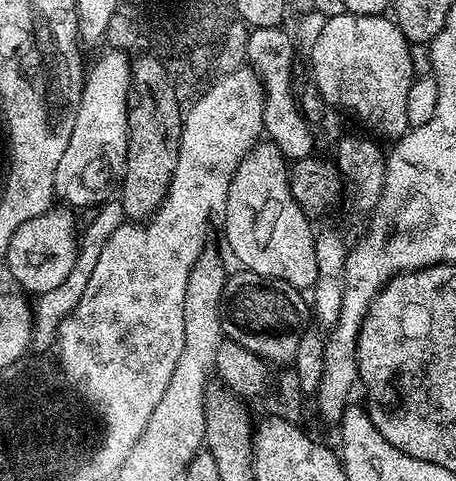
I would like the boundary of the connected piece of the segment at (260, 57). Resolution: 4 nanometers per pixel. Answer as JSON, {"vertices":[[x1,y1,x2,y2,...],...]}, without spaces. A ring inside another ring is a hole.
{"vertices":[[275,26,274,28,258,28,257,30,252,30,248,36,248,62,250,63,251,69,255,70,256,73,259,74,260,80,264,84,264,134,266,135,267,141,274,143,274,145,277,146,278,149,280,149,280,151,284,154,284,157,289,160,295,160,297,158,311,158,314,154,314,150,312,150,313,127,298,109,297,95,294,93,294,86,292,90,292,65,296,62,296,50,292,47,292,38,286,31,287,29,279,26]]}

